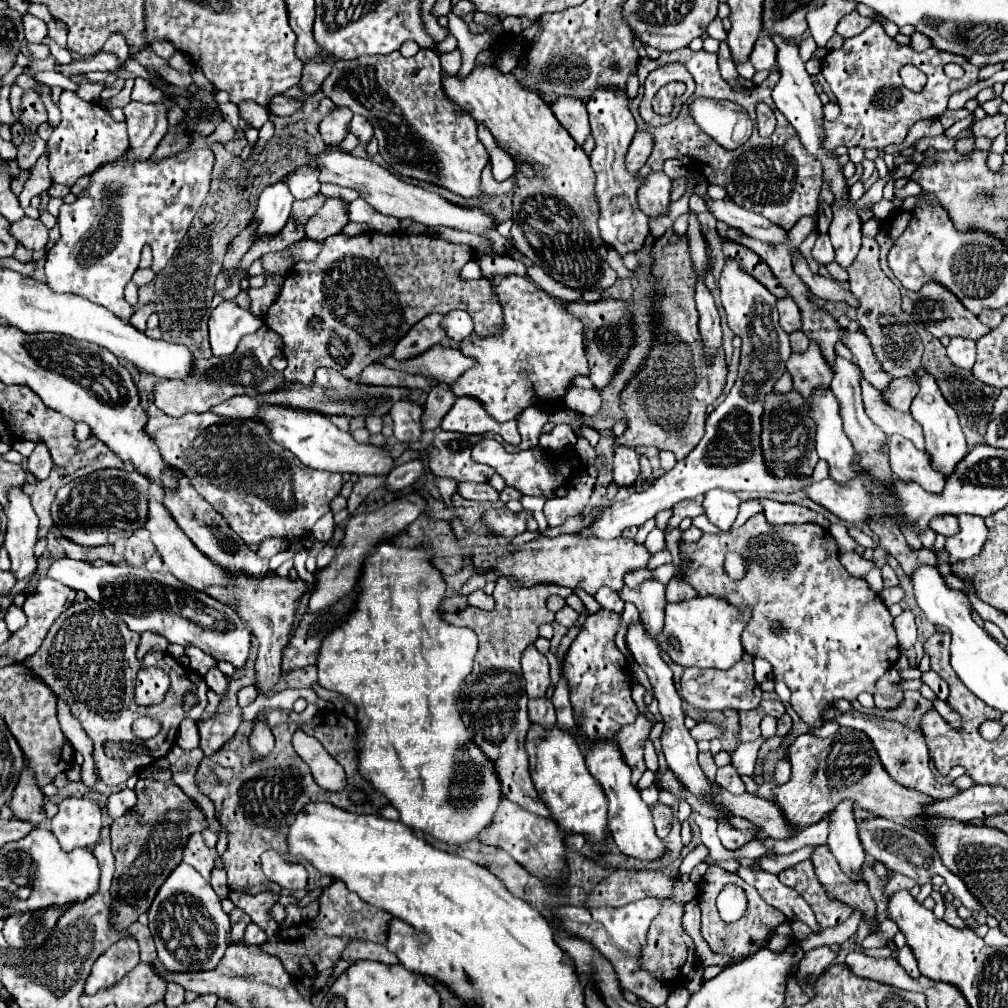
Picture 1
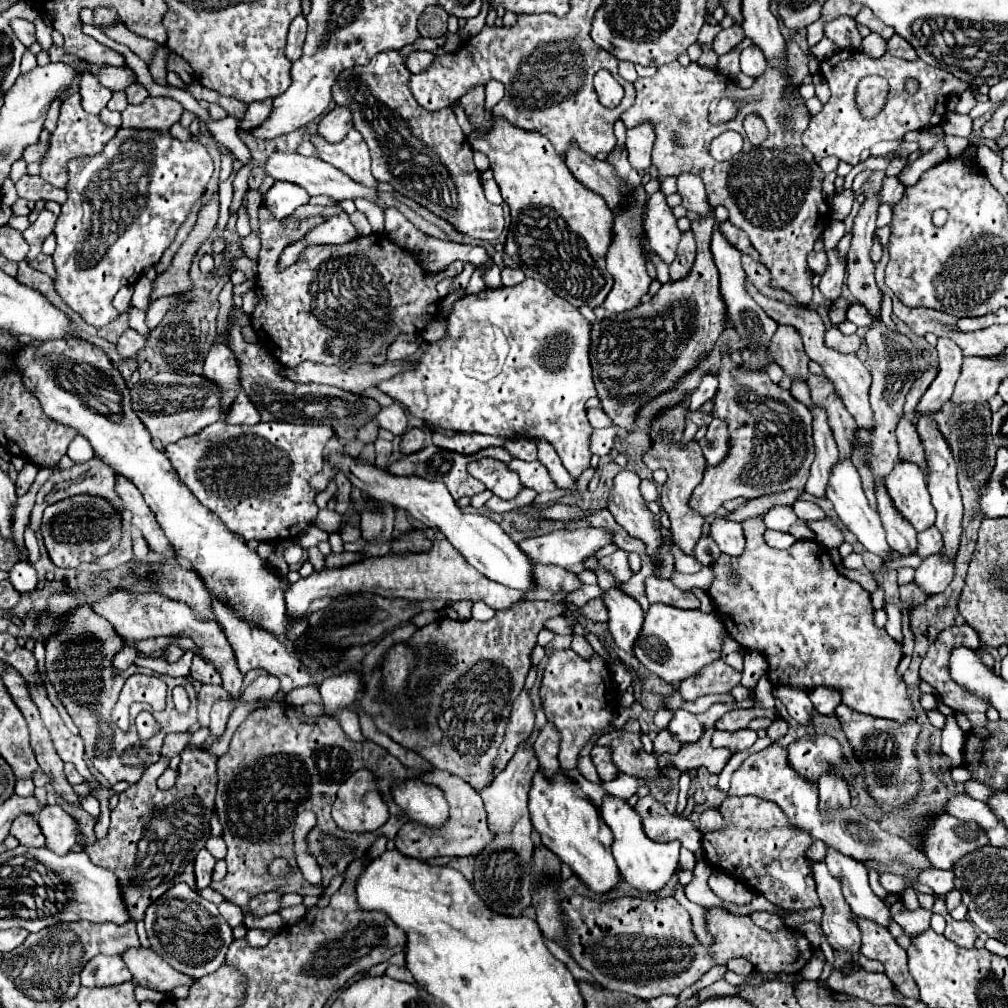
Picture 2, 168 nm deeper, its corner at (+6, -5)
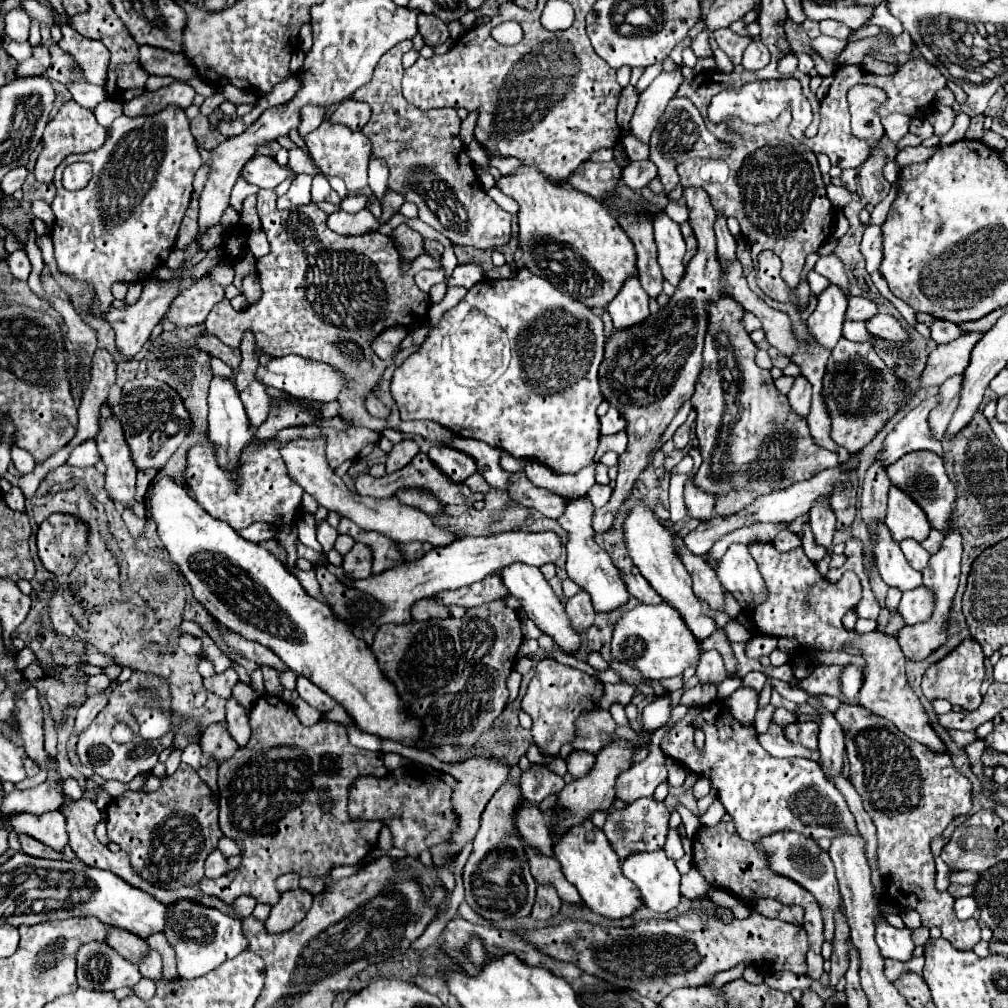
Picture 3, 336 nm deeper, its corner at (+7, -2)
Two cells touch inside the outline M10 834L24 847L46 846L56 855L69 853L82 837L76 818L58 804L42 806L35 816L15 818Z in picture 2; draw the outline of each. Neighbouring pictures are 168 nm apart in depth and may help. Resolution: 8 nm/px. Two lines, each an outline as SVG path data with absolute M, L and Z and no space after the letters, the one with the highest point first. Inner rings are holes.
M58 804L42 806L35 815L35 821L45 836L46 847L56 855L69 853L82 837L76 818Z
M24 814L13 820L10 827L10 834L18 839L20 845L24 847L41 847L46 846L46 839L35 821L34 815Z

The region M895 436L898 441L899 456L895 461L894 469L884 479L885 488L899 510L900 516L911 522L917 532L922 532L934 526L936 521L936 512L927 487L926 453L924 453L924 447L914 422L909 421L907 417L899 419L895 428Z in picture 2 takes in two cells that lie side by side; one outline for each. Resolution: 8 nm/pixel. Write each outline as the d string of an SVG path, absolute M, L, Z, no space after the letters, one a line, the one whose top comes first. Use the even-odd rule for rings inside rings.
M901 417L895 428L895 436L899 447L898 460L912 461L924 471L927 470L926 453L914 422L909 421L907 417Z
M897 460L894 469L889 472L884 482L889 496L900 512L900 516L903 516L904 520L911 522L917 532L925 531L925 529L934 526L936 512L929 495L926 472L919 465L912 461Z

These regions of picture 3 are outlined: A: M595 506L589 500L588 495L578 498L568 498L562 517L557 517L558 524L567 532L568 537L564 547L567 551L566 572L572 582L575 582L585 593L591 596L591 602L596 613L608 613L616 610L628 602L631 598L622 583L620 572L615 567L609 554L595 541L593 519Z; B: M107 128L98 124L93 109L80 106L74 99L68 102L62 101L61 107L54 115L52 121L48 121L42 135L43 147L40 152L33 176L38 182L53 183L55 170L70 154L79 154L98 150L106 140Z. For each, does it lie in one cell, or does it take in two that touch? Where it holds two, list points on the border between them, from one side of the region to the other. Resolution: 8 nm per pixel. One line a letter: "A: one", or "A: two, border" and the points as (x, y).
A: one
B: one

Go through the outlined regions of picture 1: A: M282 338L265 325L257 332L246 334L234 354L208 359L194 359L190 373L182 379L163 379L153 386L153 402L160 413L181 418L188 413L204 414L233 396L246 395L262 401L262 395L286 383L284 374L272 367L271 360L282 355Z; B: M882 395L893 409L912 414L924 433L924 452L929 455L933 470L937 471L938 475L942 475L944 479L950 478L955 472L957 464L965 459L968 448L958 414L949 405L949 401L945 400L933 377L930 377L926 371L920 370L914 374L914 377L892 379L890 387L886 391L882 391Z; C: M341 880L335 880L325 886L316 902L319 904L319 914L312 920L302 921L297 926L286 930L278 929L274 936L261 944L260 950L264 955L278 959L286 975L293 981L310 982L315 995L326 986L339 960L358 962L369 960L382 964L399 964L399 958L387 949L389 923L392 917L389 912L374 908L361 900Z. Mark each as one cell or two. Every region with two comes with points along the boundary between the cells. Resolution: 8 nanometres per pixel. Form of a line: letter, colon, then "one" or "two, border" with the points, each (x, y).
A: one
B: two, border (915, 376), (918, 391), (910, 404), (910, 412)
C: two, border (385, 945), (355, 939), (344, 948), (341, 953), (342, 957)

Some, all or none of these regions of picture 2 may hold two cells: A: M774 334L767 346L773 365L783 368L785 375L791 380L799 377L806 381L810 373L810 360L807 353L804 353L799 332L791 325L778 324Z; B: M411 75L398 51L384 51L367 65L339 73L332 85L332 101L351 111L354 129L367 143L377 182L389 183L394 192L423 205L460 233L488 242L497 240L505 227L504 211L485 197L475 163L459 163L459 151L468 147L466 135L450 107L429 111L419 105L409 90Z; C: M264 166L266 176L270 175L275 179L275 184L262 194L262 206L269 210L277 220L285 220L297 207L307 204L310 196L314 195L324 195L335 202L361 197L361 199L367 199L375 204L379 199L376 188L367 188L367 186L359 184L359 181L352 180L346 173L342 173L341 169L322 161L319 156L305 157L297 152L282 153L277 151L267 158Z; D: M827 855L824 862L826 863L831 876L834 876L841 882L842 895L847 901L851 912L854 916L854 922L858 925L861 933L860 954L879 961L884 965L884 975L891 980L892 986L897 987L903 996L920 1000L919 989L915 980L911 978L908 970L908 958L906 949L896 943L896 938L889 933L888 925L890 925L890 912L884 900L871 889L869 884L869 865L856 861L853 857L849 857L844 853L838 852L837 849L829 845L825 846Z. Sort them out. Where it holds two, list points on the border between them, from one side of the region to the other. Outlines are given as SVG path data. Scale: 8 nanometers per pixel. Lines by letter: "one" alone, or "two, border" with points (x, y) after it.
A: one
B: one
C: two, border (275, 181), (288, 180), (291, 183), (298, 184), (310, 195)
D: two, border (854, 916), (873, 920), (887, 928)

